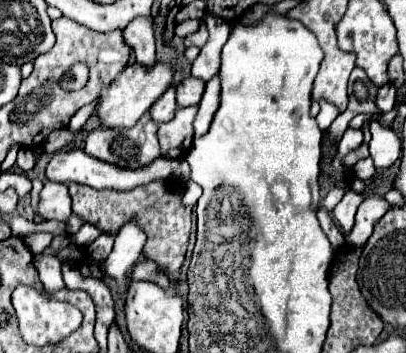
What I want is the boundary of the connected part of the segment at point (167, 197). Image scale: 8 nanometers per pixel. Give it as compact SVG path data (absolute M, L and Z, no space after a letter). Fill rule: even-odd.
M154 181L130 191L112 191L102 189L96 191L88 185L70 183L70 197L72 197L72 211L78 213L86 223L96 225L104 233L116 233L124 221L136 217L142 229L148 235L148 241L144 245L144 255L160 265L170 279L178 279L178 269L184 261L188 237L190 237L190 225L192 225L192 207L180 205L182 191L168 181Z

